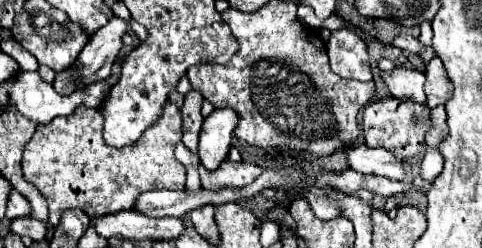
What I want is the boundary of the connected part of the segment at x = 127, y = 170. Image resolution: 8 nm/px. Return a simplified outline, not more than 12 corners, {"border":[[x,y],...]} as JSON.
{"border":[[166,102],[136,144],[102,138],[102,106],[36,128],[22,172],[48,222],[132,210],[184,188],[182,112]]}

